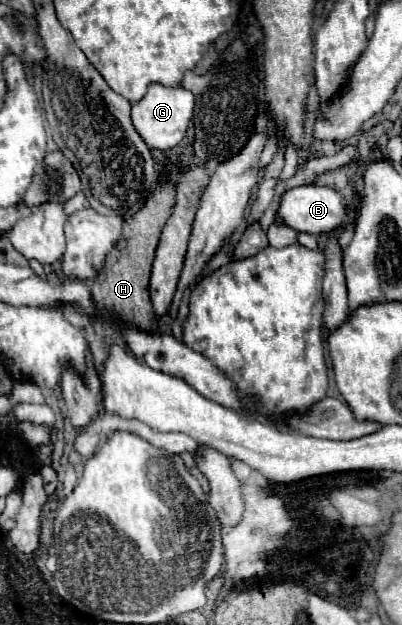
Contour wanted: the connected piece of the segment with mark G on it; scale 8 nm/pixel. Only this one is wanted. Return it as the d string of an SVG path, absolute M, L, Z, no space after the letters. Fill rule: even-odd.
M152 83L148 87L148 93L144 95L144 99L140 99L138 103L132 105L132 121L134 121L136 131L142 135L142 139L146 141L146 145L150 149L168 151L186 137L186 129L192 119L192 111L194 111L194 95L188 89L164 87L160 83Z

